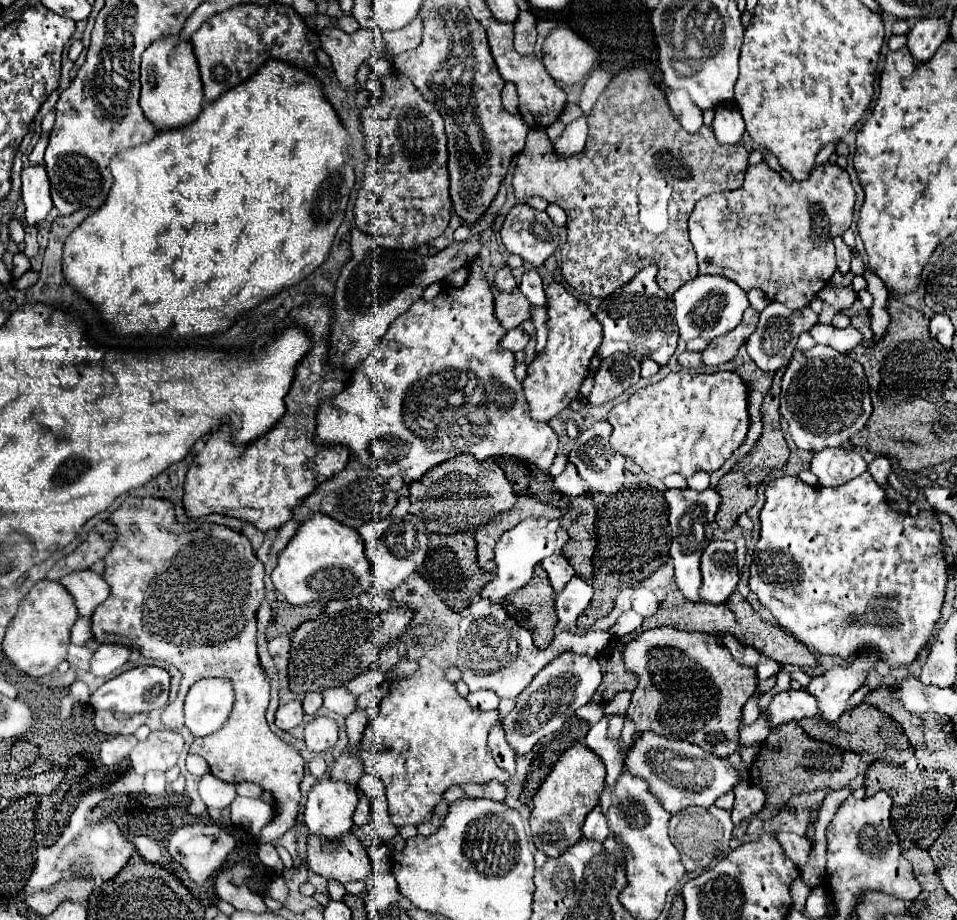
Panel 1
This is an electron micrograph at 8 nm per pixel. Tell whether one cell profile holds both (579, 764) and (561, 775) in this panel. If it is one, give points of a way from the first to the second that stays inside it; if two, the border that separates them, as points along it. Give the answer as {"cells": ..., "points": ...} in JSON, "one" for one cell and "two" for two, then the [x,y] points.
{"cells":"one","points":[[572,772]]}

